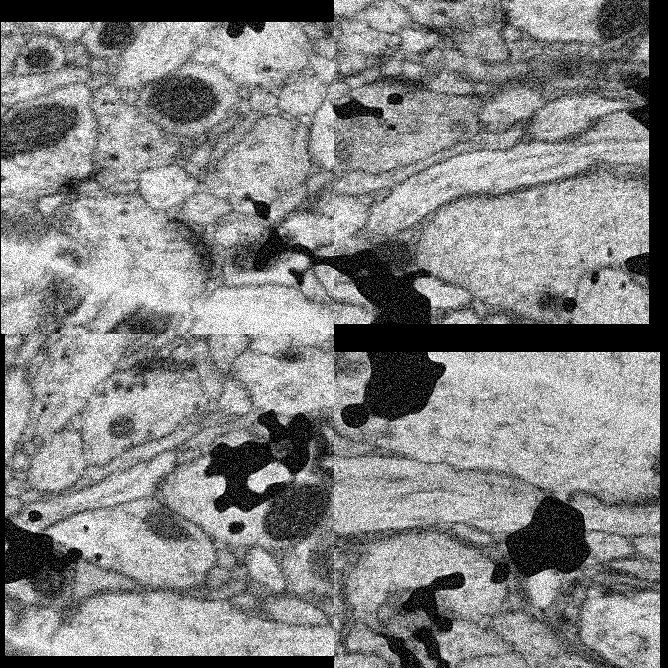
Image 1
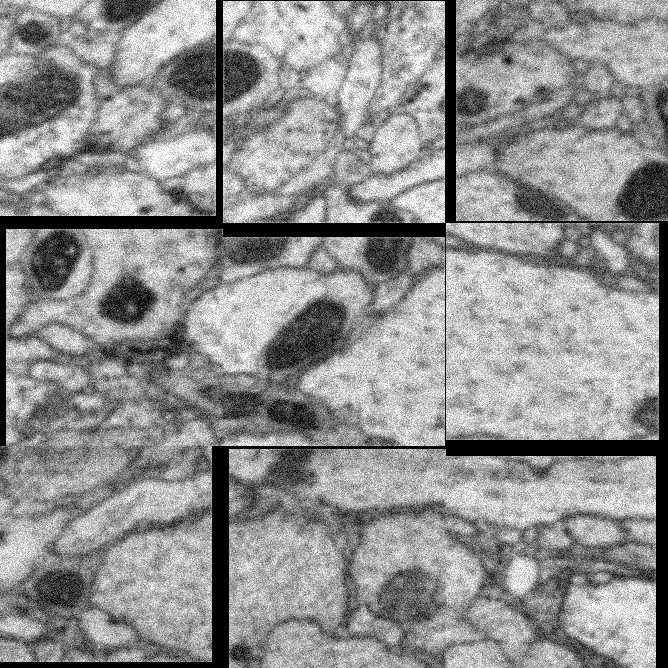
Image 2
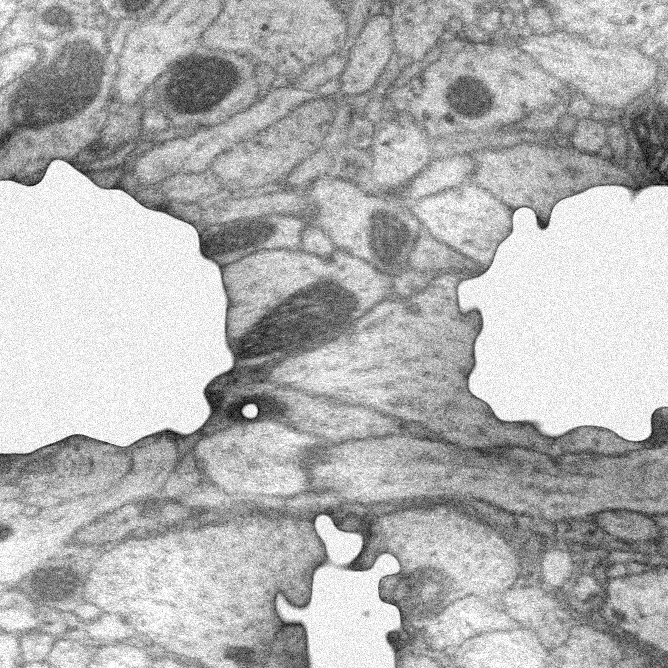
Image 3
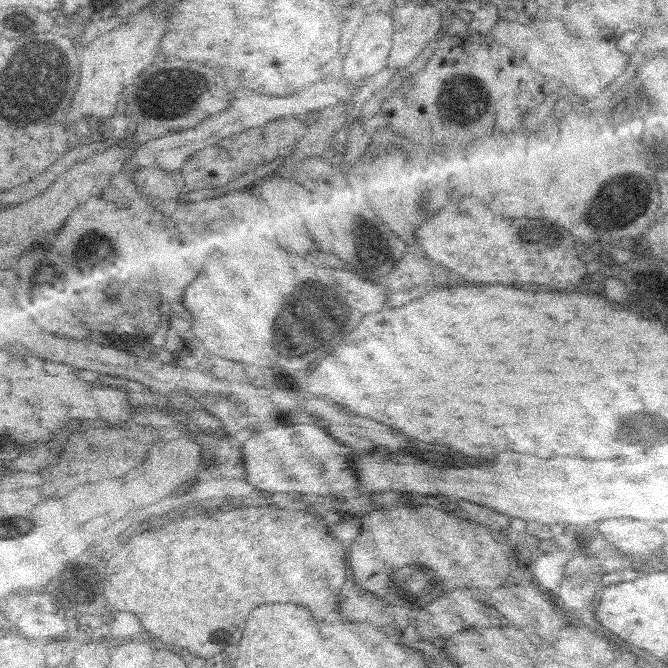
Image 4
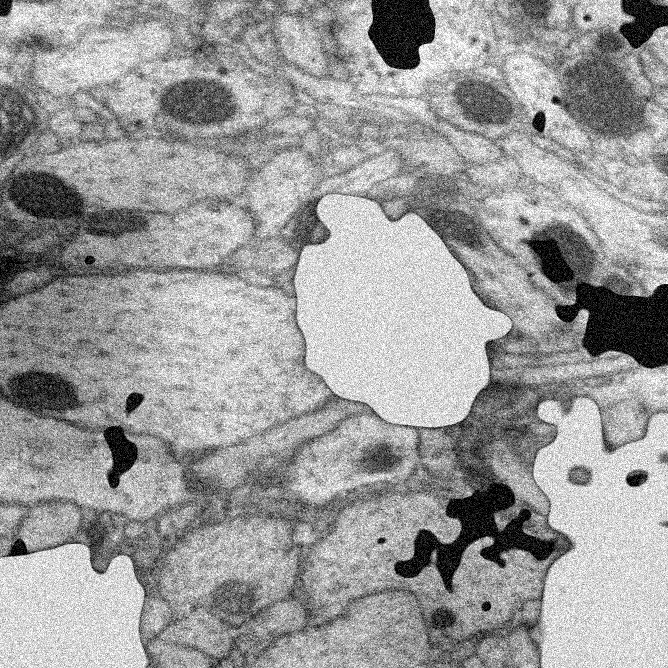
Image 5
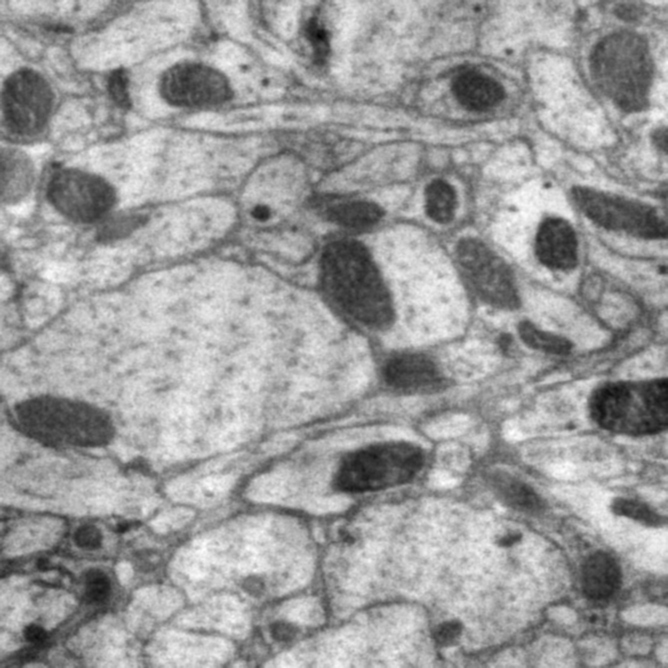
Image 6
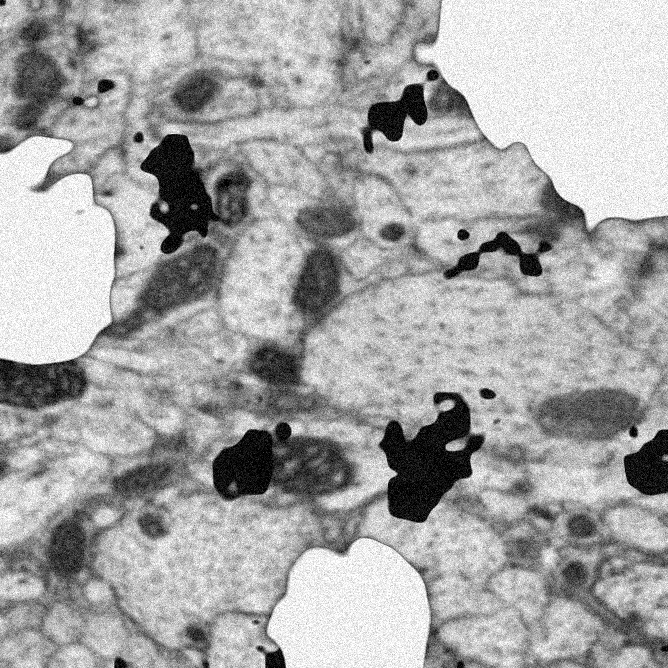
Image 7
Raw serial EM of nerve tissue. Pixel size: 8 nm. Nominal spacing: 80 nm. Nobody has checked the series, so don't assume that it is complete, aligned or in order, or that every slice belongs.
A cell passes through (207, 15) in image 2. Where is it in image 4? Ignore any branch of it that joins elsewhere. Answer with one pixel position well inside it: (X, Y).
(112, 62)

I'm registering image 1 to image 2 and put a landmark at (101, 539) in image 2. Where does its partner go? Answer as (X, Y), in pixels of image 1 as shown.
(423, 206)

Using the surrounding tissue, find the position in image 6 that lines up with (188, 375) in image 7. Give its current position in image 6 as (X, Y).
(498, 384)

